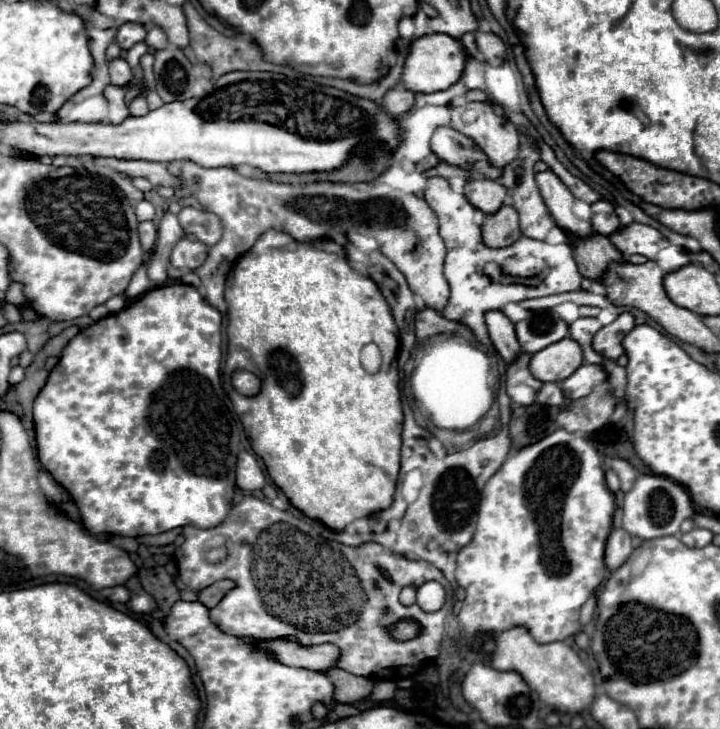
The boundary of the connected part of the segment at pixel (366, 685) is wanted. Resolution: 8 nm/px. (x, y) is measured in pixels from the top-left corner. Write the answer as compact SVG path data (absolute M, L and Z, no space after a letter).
M331 668L327 672L335 686L335 700L341 704L355 704L363 698L367 698L373 690L373 680L371 678L361 678L355 674L349 674L341 668Z

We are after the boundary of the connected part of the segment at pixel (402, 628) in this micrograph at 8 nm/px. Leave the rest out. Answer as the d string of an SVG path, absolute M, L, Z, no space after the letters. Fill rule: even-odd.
M403 620L403 622L397 622L395 626L391 626L391 634L393 638L397 640L405 640L405 638L413 638L413 634L417 634L419 626L411 620Z

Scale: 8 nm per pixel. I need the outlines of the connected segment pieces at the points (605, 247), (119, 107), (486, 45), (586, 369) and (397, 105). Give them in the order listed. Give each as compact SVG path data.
M593 236L589 240L571 238L571 242L577 266L589 280L601 282L601 276L607 272L611 262L623 264L623 254L609 242L607 236Z
M111 84L105 88L103 96L107 98L107 104L109 104L109 122L111 124L115 124L115 116L121 116L121 112L123 112L125 90L127 90L127 86L117 88L117 86L111 86Z
M475 32L477 38L477 48L483 54L485 62L489 66L501 66L503 58L505 58L505 44L499 36L495 34L485 34L485 32Z
M583 364L579 366L569 378L565 378L561 382L561 390L565 394L565 398L583 398L585 394L589 394L595 386L603 384L607 380L605 370L601 370L599 366L593 364Z
M395 86L395 88L385 92L383 108L391 116L399 116L399 114L407 112L413 106L413 98L415 98L415 94L409 94L409 90L401 90L401 86Z

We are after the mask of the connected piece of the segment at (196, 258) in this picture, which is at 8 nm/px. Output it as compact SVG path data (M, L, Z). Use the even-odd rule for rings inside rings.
M181 238L173 250L171 250L171 264L175 268L187 268L187 270L195 270L203 264L207 252L205 252L205 244L199 242L199 240L187 240L187 238Z

